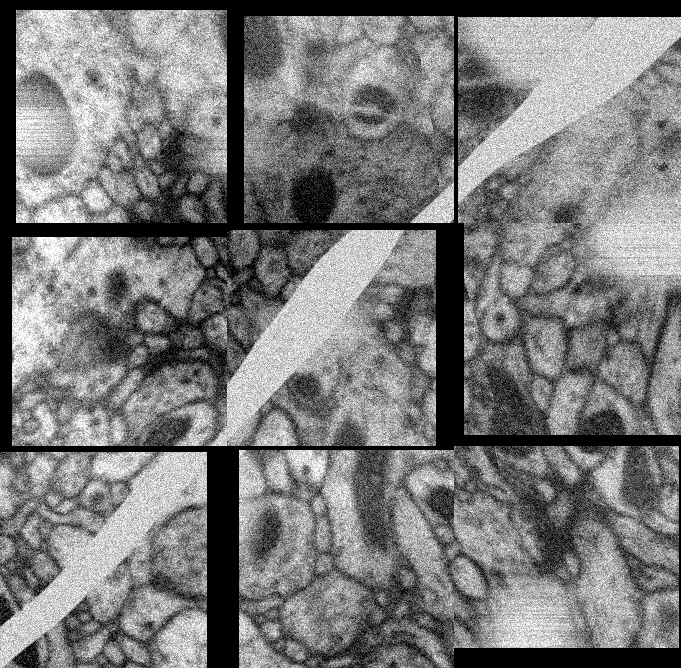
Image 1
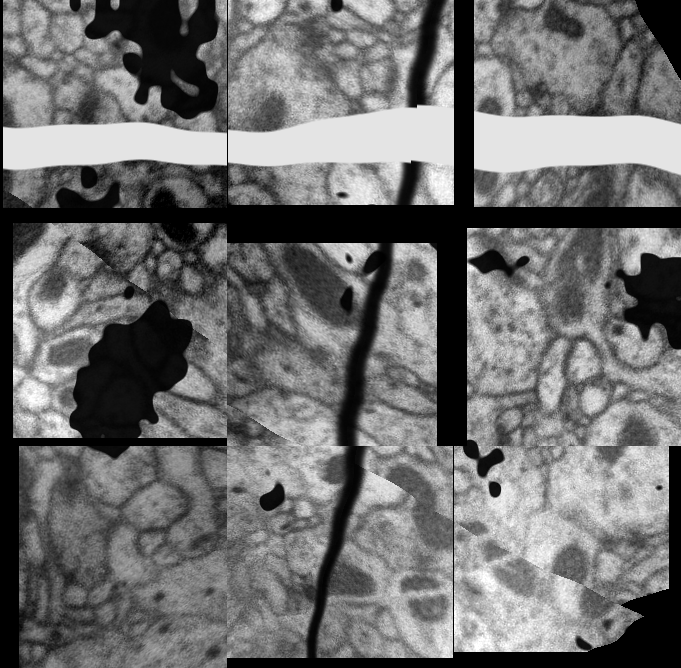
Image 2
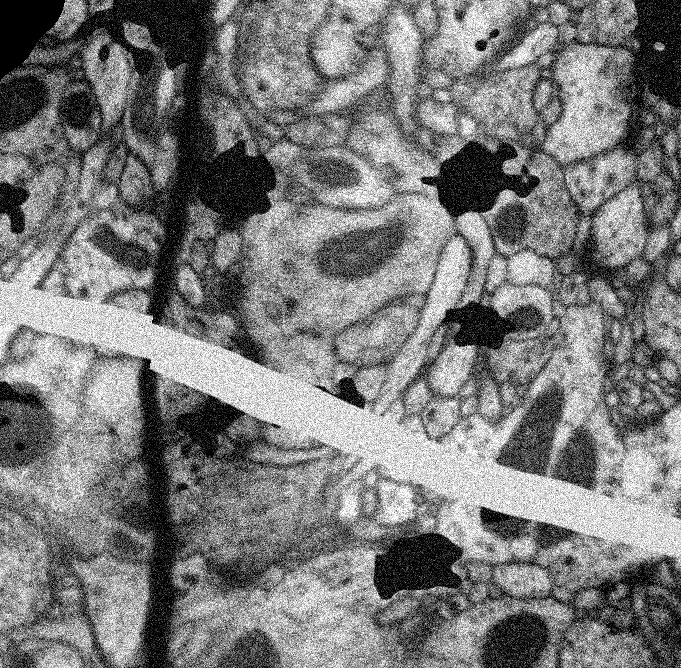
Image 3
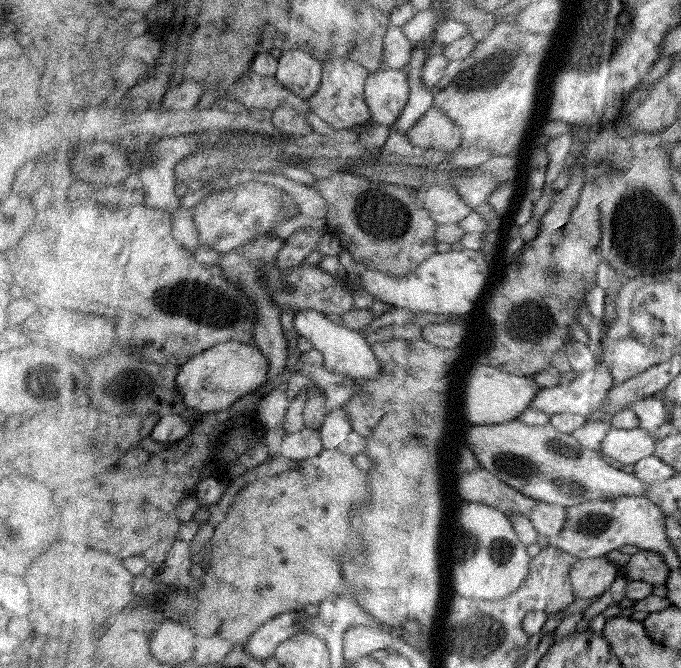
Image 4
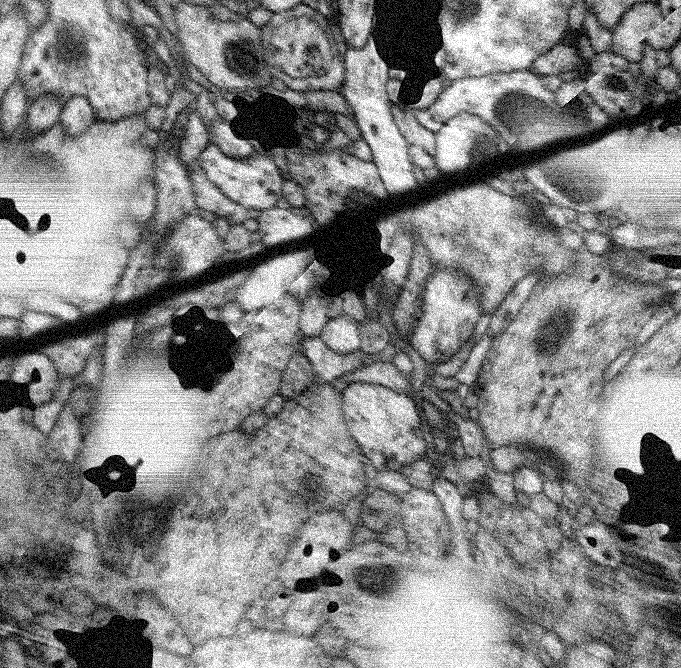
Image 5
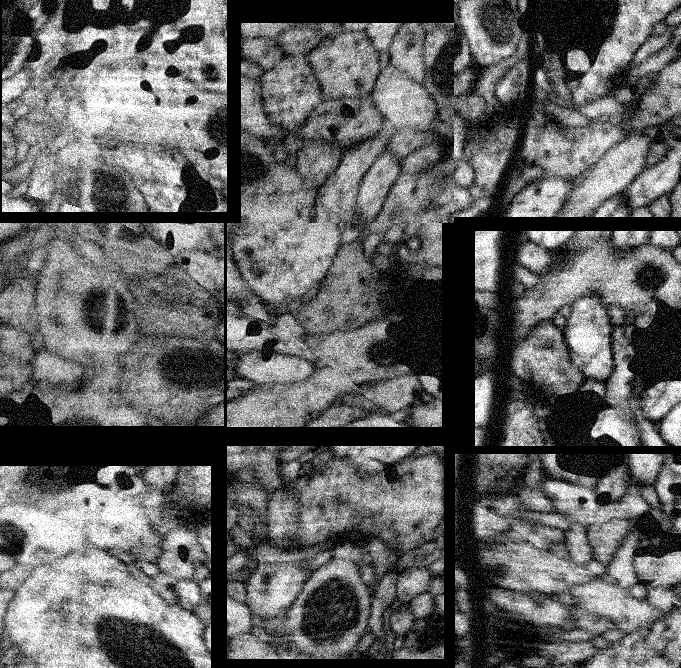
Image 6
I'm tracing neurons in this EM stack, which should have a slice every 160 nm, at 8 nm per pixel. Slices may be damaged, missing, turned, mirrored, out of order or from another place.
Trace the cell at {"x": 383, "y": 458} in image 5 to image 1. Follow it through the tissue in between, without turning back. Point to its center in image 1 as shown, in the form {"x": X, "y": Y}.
{"x": 271, "y": 272}

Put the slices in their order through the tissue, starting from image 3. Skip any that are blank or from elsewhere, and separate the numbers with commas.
3, 1, 6, 2, 4, 5

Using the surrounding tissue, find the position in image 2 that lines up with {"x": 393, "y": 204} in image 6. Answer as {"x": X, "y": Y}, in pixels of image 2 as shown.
{"x": 215, "y": 367}

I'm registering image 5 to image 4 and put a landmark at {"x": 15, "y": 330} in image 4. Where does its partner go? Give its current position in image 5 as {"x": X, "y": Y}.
{"x": 291, "y": 618}

